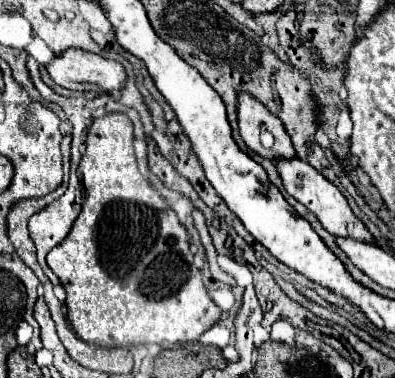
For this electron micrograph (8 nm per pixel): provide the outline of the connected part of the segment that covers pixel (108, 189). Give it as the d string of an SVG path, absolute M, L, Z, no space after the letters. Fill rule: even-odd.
M123 114L95 118L87 130L85 154L79 164L85 188L83 210L69 236L47 254L49 268L61 280L67 300L67 318L75 334L103 348L127 344L195 342L219 318L221 310L209 298L199 268L193 266L187 232L163 196L141 176L133 154L133 124Z

